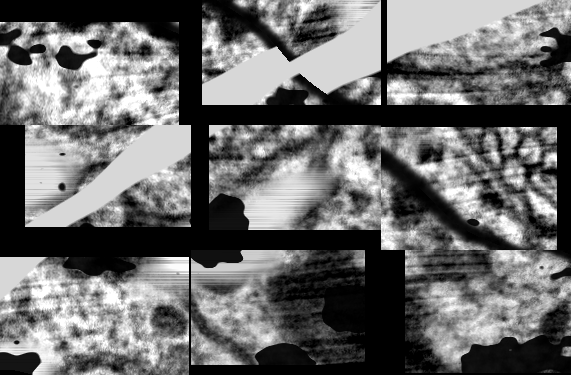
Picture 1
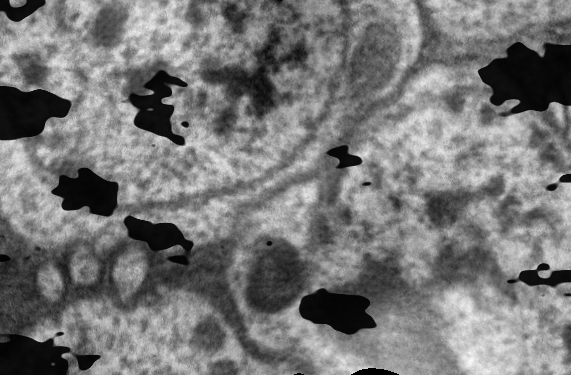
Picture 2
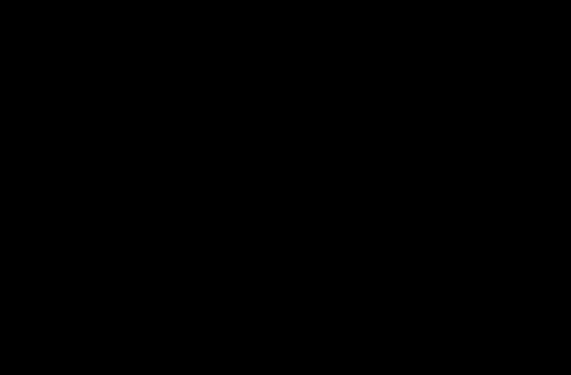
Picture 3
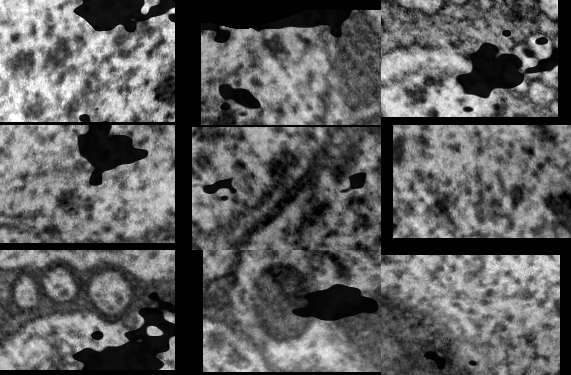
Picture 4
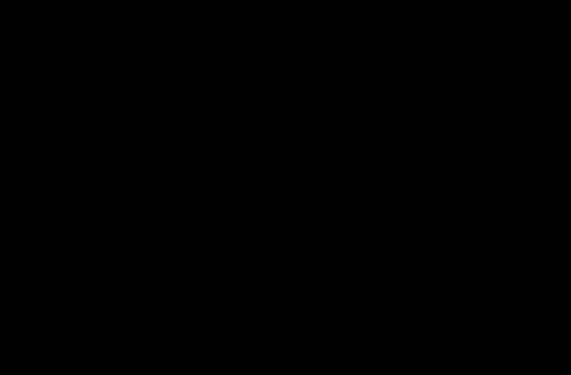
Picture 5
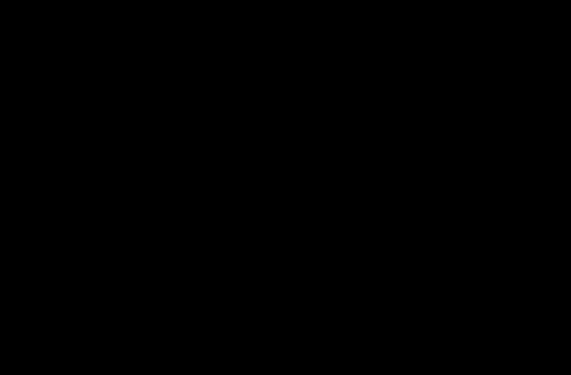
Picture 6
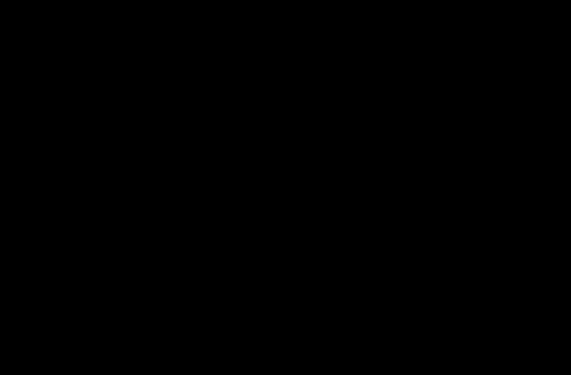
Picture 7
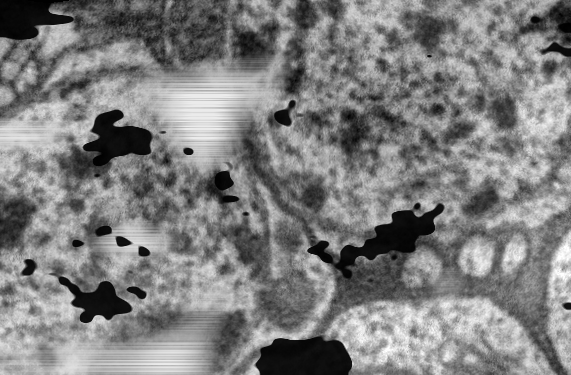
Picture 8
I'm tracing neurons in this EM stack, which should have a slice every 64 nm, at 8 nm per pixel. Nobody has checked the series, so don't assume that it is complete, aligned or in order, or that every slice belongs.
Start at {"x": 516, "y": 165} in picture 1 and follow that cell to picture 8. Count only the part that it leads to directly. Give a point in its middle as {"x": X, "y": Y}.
{"x": 0, "y": 96}

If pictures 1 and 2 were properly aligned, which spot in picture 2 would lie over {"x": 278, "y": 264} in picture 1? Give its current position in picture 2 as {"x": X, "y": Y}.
{"x": 332, "y": 278}

